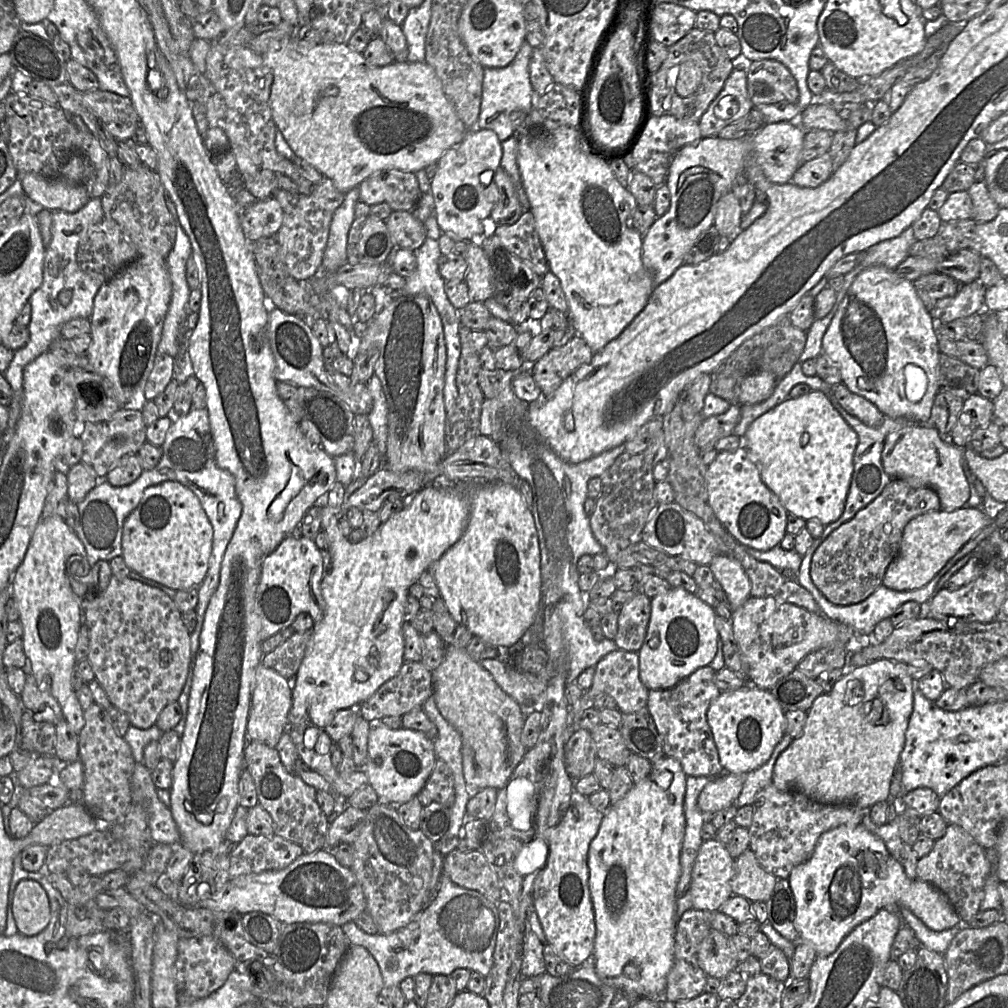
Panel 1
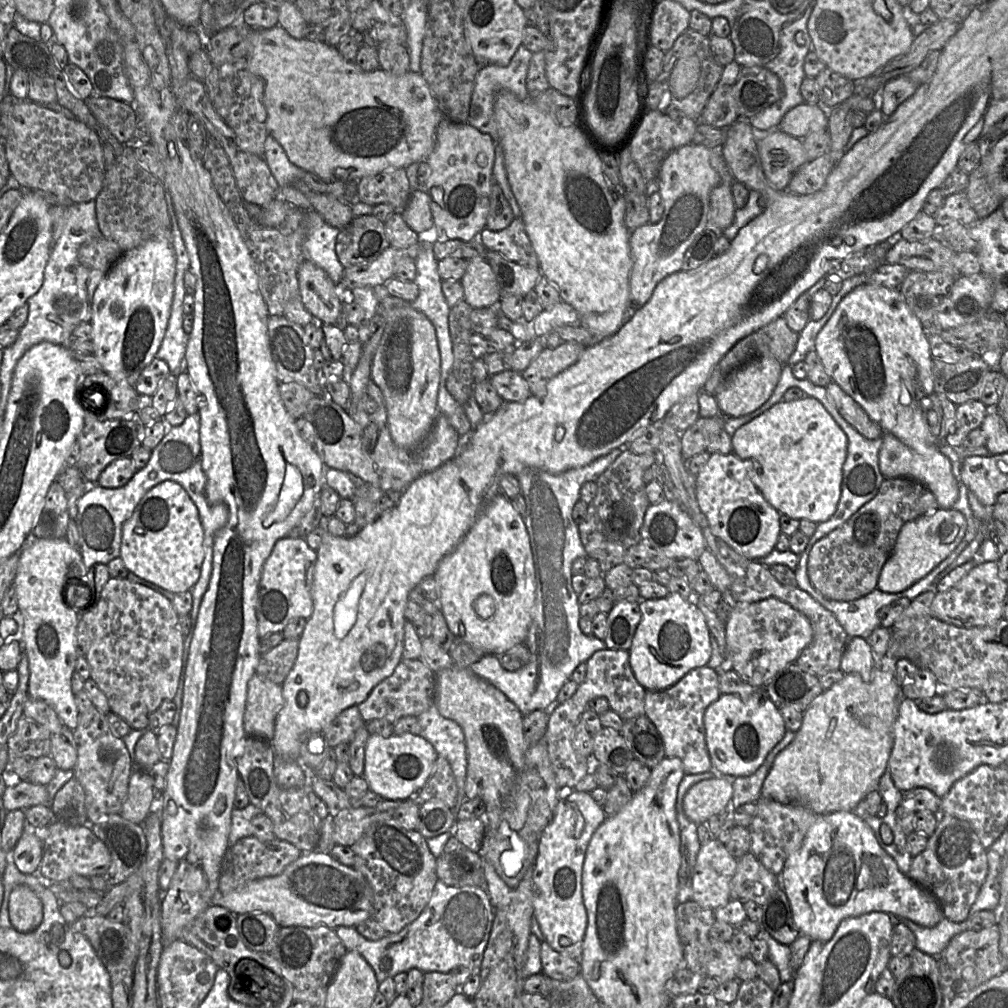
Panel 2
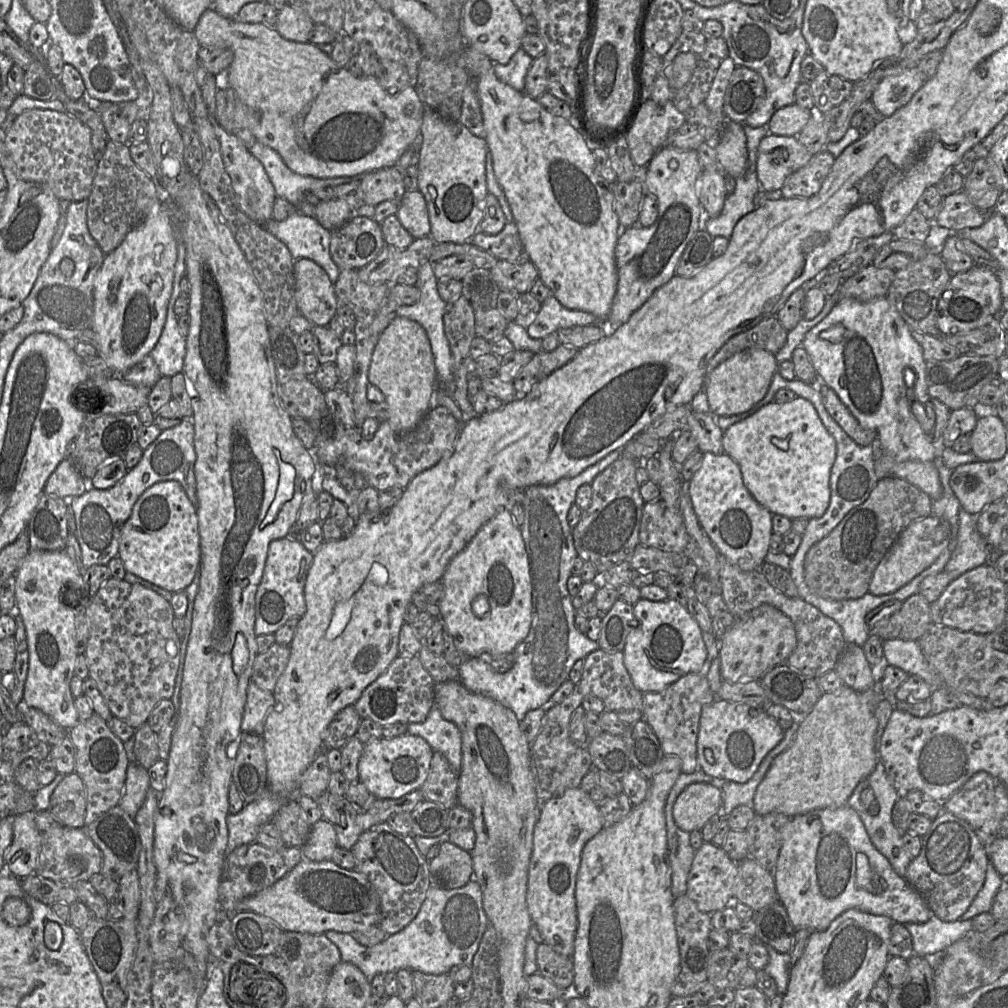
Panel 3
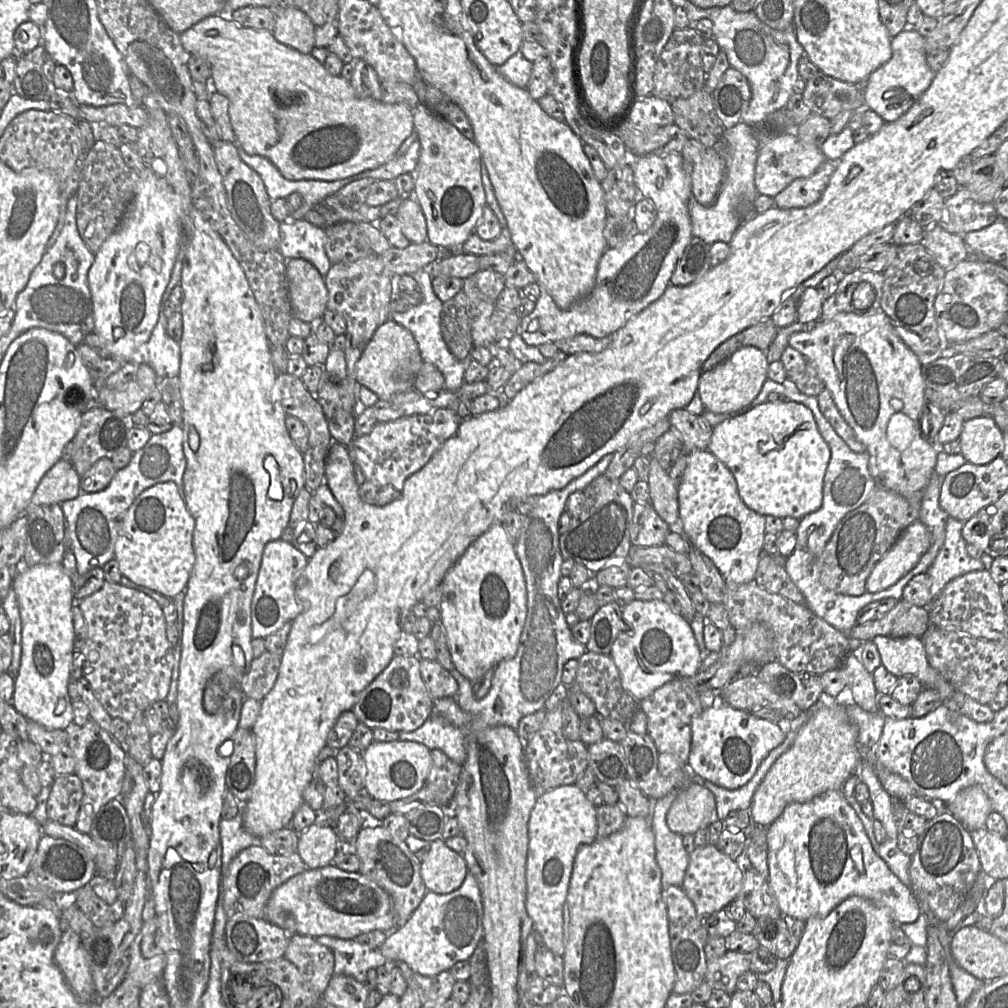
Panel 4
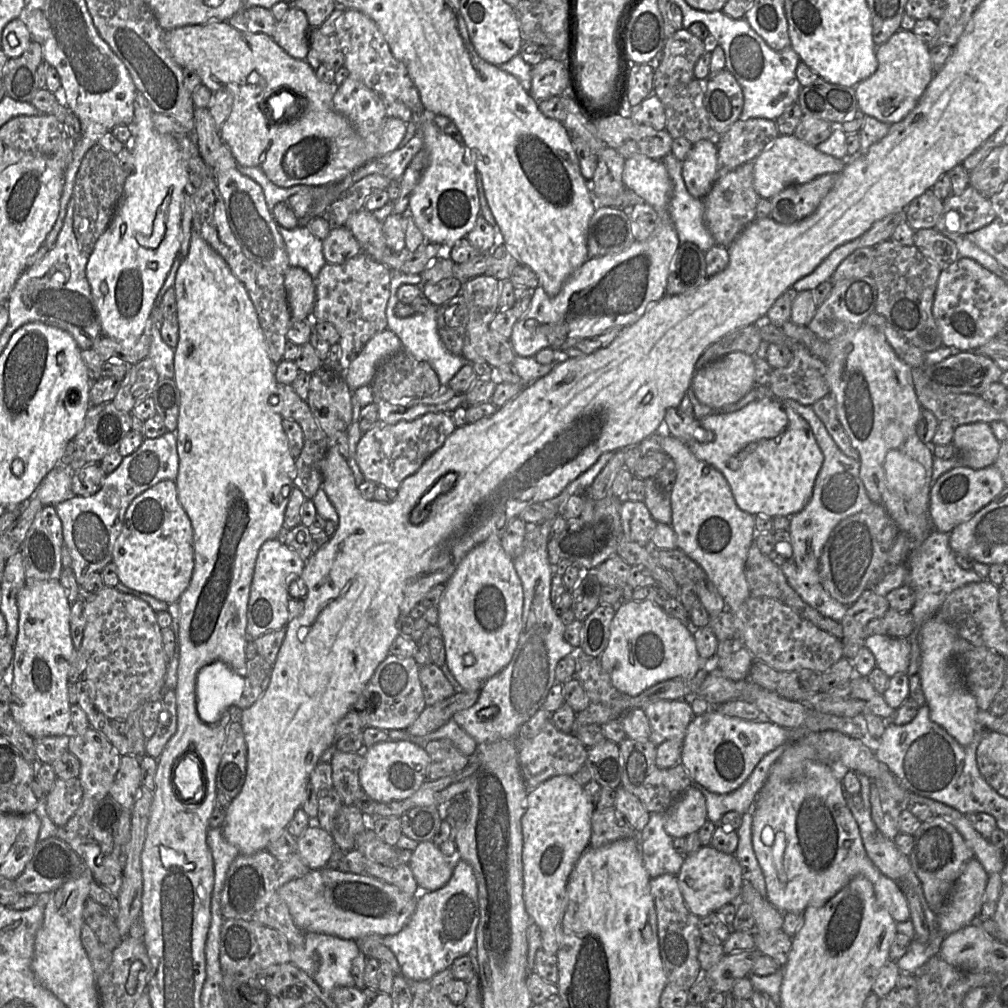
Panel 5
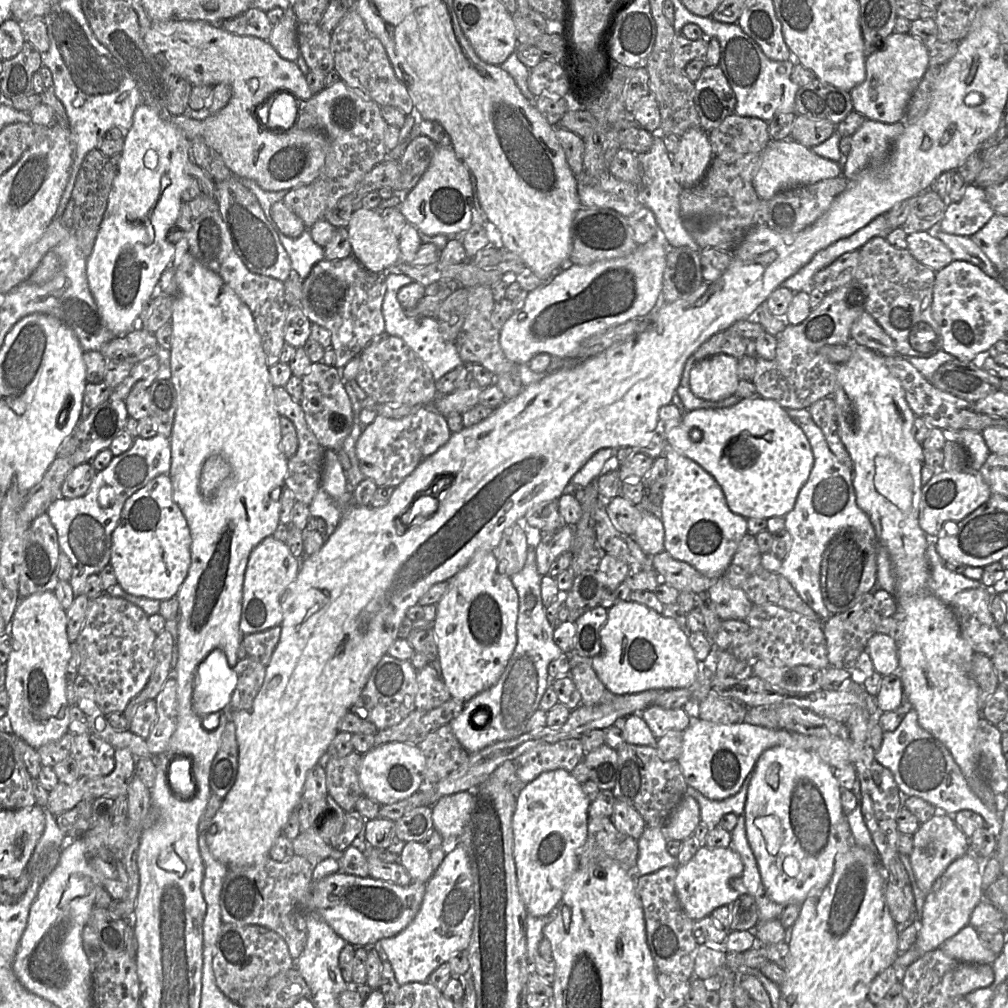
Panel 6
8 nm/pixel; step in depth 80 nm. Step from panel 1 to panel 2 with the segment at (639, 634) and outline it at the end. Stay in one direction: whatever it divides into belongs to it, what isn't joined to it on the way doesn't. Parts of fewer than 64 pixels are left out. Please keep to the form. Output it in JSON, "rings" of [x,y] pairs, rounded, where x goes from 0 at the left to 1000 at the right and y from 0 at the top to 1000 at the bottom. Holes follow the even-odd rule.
{"rings":[[[635,596],[610,598],[602,612],[601,643],[624,646],[631,623],[636,616]]]}

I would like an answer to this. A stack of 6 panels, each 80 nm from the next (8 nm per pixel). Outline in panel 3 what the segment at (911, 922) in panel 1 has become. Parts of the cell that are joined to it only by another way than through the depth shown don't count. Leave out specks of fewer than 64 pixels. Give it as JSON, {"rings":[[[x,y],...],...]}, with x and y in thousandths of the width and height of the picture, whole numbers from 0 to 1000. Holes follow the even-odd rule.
{"rings":[[[928,908],[918,916],[899,916],[897,919],[905,929],[907,946],[912,948],[935,944],[965,923],[963,912],[937,915]]]}

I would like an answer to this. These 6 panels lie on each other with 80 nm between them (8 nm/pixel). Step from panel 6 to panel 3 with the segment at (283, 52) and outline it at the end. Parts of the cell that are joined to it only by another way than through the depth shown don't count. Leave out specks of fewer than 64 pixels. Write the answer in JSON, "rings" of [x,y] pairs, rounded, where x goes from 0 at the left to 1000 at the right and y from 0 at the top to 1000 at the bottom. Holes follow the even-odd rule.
{"rings":[[[284,4],[275,14],[273,28],[285,40],[306,43],[312,25],[301,11]]]}

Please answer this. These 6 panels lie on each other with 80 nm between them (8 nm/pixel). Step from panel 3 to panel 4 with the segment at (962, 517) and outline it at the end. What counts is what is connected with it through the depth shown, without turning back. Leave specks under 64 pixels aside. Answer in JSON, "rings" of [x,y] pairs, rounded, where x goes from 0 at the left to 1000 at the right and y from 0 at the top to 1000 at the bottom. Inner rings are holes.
{"rings":[[[941,513],[938,523],[938,536],[928,556],[918,567],[923,571],[924,590],[930,593],[945,574],[965,566],[977,564],[975,559],[962,553],[954,532],[957,518]]]}

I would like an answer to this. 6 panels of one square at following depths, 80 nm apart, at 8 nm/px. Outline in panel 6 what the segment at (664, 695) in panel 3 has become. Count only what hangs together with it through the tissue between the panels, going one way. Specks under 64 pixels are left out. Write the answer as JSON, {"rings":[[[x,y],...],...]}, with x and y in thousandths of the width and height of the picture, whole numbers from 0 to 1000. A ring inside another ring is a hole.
{"rings":[[[646,699],[636,706],[636,710],[651,733],[656,732],[665,724],[673,724],[678,727],[685,718],[685,710],[678,701],[661,703]]]}

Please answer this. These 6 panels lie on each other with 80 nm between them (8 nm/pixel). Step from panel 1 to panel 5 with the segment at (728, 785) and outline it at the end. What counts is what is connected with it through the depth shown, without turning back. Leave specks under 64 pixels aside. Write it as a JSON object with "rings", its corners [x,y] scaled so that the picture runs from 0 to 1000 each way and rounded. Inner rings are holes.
{"rings":[[[689,781],[679,785],[659,809],[660,825],[667,831],[692,825],[701,814],[698,789]]]}

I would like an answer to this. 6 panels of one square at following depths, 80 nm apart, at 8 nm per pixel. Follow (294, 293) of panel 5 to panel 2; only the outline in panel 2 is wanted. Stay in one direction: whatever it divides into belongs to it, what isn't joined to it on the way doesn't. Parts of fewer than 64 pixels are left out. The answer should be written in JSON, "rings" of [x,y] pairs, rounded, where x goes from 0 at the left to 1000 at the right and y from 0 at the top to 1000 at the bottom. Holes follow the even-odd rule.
{"rings":[[[302,258],[295,268],[298,296],[312,317],[321,321],[333,321],[339,301],[335,285],[318,265]]]}

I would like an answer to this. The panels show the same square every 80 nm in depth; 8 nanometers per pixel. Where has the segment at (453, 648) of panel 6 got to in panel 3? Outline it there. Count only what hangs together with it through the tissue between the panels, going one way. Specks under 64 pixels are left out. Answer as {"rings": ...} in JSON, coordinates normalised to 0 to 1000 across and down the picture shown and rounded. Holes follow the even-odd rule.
{"rings":[[[495,505],[443,561],[438,573],[438,612],[450,639],[466,653],[509,647],[527,621],[528,583],[518,533],[506,506]]]}

